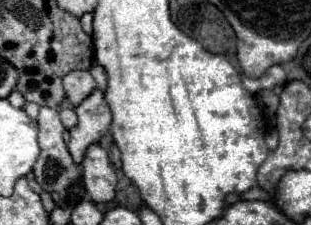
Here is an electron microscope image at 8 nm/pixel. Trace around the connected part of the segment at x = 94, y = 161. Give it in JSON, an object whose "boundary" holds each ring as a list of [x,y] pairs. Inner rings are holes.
{"boundary":[[[91,145],[81,163],[81,175],[85,183],[87,199],[93,203],[109,203],[115,197],[117,177],[109,165],[107,153],[101,145]]]}

